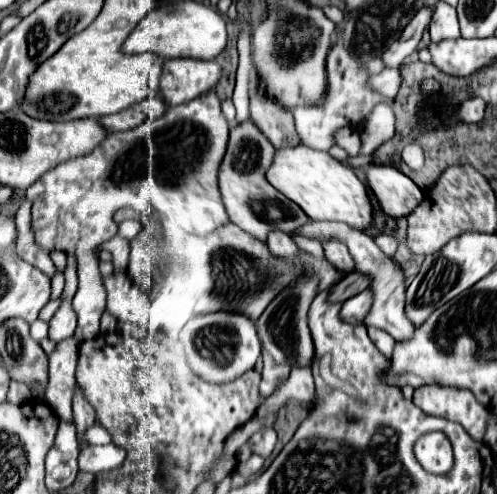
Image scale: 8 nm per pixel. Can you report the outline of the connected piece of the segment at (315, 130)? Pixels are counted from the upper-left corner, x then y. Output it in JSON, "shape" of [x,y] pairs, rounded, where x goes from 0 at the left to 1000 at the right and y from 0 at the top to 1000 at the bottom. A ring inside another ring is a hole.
{"shape":[[[682,69],[678,93],[658,113],[658,202],[642,215],[594,215],[590,239],[594,239],[594,263],[602,271],[602,283],[634,304],[662,304],[674,283],[670,267],[678,259],[718,259],[746,227],[746,219],[763,206],[775,206],[779,215],[791,215],[791,202],[779,202],[755,186],[746,186],[734,174],[738,150],[726,142],[726,130],[714,126],[702,109],[702,101],[690,93],[690,69]]]}

